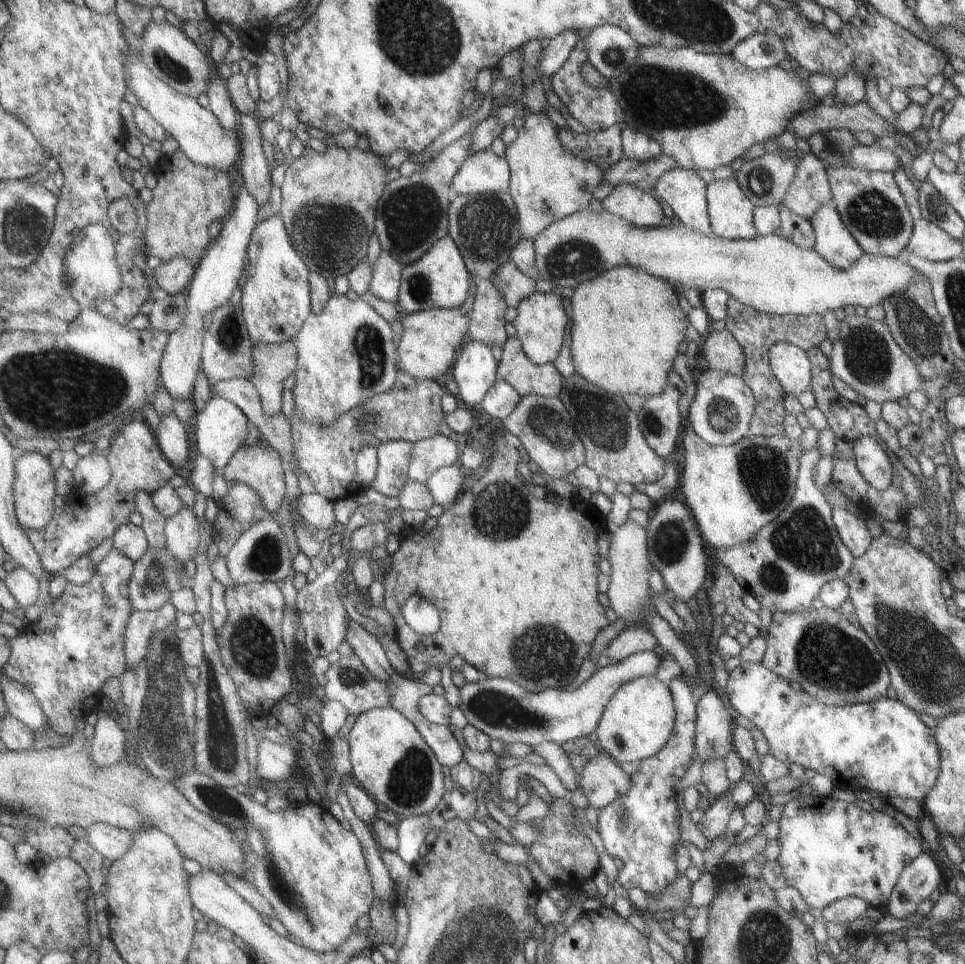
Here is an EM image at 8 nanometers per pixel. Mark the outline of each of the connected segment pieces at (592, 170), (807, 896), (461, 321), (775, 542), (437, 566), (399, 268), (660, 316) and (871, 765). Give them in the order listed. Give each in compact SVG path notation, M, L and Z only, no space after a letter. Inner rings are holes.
M532 113L525 117L518 136L506 147L505 157L510 169L509 190L517 206L519 223L521 224L522 239L533 240L546 226L584 209L588 209L590 200L594 198L594 190L602 183L602 174L606 168L598 166L598 162L584 160L576 154L564 150L558 140L556 124L546 113Z
M796 789L792 798L783 804L782 814L779 817L778 864L782 868L786 884L796 888L802 894L809 910L812 908L823 910L835 900L846 897L862 898L868 902L869 906L885 908L902 870L923 852L921 842L886 812L882 810L868 812L856 807L853 803L835 800L830 795L806 796Z
M435 308L403 315L404 334L398 342L400 368L418 380L440 379L452 371L468 340L472 315L462 308Z
M816 447L807 449L799 460L799 473L793 497L788 506L772 522L763 526L748 542L728 548L716 550L714 556L722 562L742 586L742 592L751 594L760 602L762 611L766 608L771 612L804 612L817 598L824 584L836 579L843 579L854 564L854 556L842 542L834 526L833 508L826 502L824 495L812 480L812 470L821 459Z
M488 418L487 420L484 420L483 423L487 421L496 422L497 425L491 427L491 431L490 431L491 447L490 450L488 450L490 453L490 457L488 458L488 462L486 462L486 465L483 469L483 475L475 483L473 483L468 490L465 491L465 494L460 497L460 500L458 500L458 502L455 502L453 505L446 507L444 514L438 518L439 523L437 524L437 527L432 529L430 532L422 531L422 527L419 527L418 525L412 525L411 523L408 522L406 522L404 526L400 529L399 536L402 538L403 547L392 555L393 557L392 570L390 570L390 572L388 572L388 574L384 576L385 577L384 587L386 588L384 607L394 616L396 622L395 638L399 643L401 650L404 651L408 656L408 662L410 664L410 668L412 669L412 672L414 673L413 675L414 679L422 678L422 674L424 674L424 672L428 672L428 670L430 670L430 668L432 667L442 670L442 668L445 665L450 664L454 656L458 655L461 656L464 660L466 660L466 663L472 664L472 666L480 670L480 672L486 674L487 677L500 677L503 679L508 679L512 682L516 682L518 686L522 686L522 688L524 688L524 690L528 690L528 692L539 693L545 691L546 689L560 689L564 691L564 688L566 688L566 686L568 686L568 684L570 684L572 680L574 680L574 678L577 676L578 670L582 662L584 662L584 660L588 658L590 651L592 650L592 644L594 640L596 640L596 636L598 636L598 632L604 630L606 626L610 625L610 621L608 620L608 618L606 618L606 609L602 607L602 605L600 605L600 602L598 601L599 591L597 588L598 576L601 573L598 564L600 563L600 560L602 560L602 558L600 557L600 553L598 552L597 539L598 536L600 536L602 533L606 532L607 530L607 528L604 527L605 520L604 518L602 518L602 514L600 512L595 513L593 506L590 505L588 501L584 501L579 495L572 496L572 498L564 498L564 496L560 496L558 495L558 493L555 493L553 495L549 494L547 497L544 498L535 497L530 492L530 490L528 490L528 488L524 486L524 482L521 481L522 477L520 476L518 477L518 464L520 462L528 462L529 460L529 453L525 450L525 446L521 443L521 441L517 436L514 436L512 432L508 432L508 430L506 430L506 428L504 428L504 426L501 425L499 421L491 420ZM414 594L422 594L422 596L426 596L426 598L428 598L428 600L430 600L432 604L436 604L436 606L438 606L438 608L440 609L442 615L442 628L440 628L440 630L438 630L436 634L428 634L428 635L418 634L418 632L416 632L416 630L414 630L412 626L408 624L408 621L406 620L406 616L404 614L404 604L406 604L406 602L408 602L408 600L410 600L410 598L412 598ZM418 643L423 644L424 646L423 650L419 650L417 648L416 645Z
M382 252L376 262L374 280L369 288L370 294L380 300L397 304L403 284L404 269L404 264L396 258L396 254Z
M615 266L573 289L567 309L570 318L568 350L572 354L574 372L610 394L639 394L648 398L664 392L674 358L679 354L679 344L689 325L687 316L678 305L674 286L640 268Z
M741 663L729 674L726 682L726 696L736 716L748 718L766 737L770 755L787 765L800 764L803 768L812 768L835 783L837 788L858 790L878 790L886 800L892 797L919 800L921 803L928 796L930 789L938 780L940 772L941 749L932 738L934 732L920 720L920 714L900 700L887 696L868 703L832 706L822 704L808 692L795 690L792 684L780 678L774 671L760 663Z

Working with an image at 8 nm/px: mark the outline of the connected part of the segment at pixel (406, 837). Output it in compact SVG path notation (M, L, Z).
M432 814L424 816L405 817L400 823L400 848L398 854L404 860L414 866L422 858L422 846L426 844L426 838L430 829Z

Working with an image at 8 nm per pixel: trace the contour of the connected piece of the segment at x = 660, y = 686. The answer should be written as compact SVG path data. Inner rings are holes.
M656 676L632 678L626 684L621 684L620 688L616 690L596 725L595 732L598 744L600 744L598 748L610 755L617 764L636 760L642 761L662 750L662 747L667 743L667 740L670 740L670 736L674 732L674 724L675 706L668 685Z

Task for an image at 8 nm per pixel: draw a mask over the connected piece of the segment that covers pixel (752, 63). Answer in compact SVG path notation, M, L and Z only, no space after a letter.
M756 32L748 36L734 48L730 56L748 70L778 67L782 60L788 59L782 38L772 32Z

